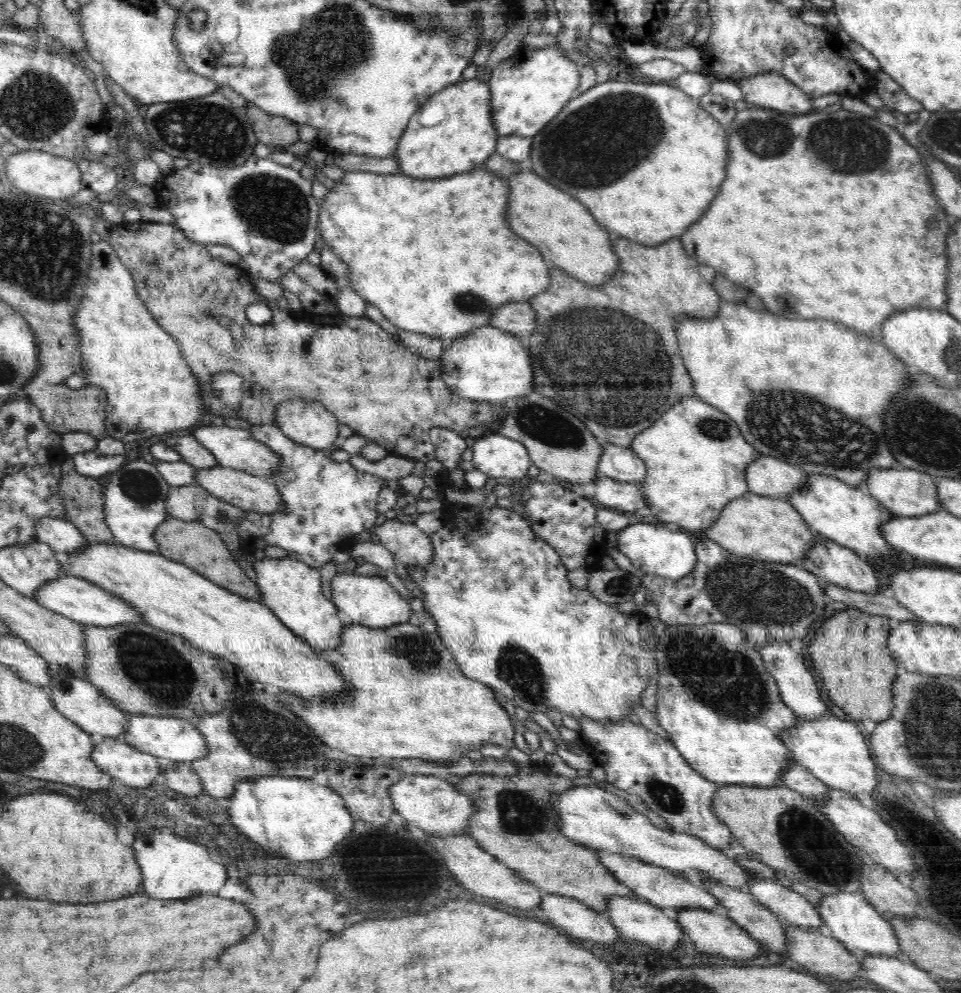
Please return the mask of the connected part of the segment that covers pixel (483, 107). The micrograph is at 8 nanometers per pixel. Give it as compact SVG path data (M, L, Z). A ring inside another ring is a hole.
M462 80L434 94L408 121L396 147L395 159L402 174L436 179L467 173L495 153L499 140L490 110L490 87L478 80Z

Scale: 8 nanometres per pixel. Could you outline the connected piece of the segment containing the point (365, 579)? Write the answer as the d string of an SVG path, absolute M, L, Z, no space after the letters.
M344 572L336 574L331 581L331 600L346 616L350 616L354 625L368 628L388 628L398 624L411 622L412 610L406 601L384 578L376 576L358 576Z

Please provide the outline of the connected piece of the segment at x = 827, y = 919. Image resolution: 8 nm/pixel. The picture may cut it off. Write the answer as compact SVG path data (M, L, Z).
M861 892L822 894L820 901L814 904L814 907L822 915L825 931L844 943L849 951L859 955L902 957L892 923L886 919L886 916L878 913Z

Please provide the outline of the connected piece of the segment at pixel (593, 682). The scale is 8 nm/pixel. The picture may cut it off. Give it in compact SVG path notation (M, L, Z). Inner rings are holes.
M443 504L444 510L440 510L443 522L439 531L430 535L434 548L434 559L428 566L406 566L409 570L410 579L423 592L424 611L428 612L436 621L436 630L446 649L450 651L456 664L460 667L462 674L472 680L484 683L494 692L504 695L515 707L524 708L530 712L544 712L548 708L557 708L560 712L576 718L590 718L597 720L600 724L616 724L624 718L629 718L632 708L641 704L642 693L646 690L648 680L658 676L656 669L656 653L654 646L658 642L658 636L654 633L649 618L640 612L623 614L618 607L612 603L605 603L594 597L587 588L575 588L568 581L569 571L563 566L560 556L551 544L538 537L528 519L512 511L510 508L499 508L494 506L478 512L469 518L459 518L458 512L463 509L471 509L465 504Z

